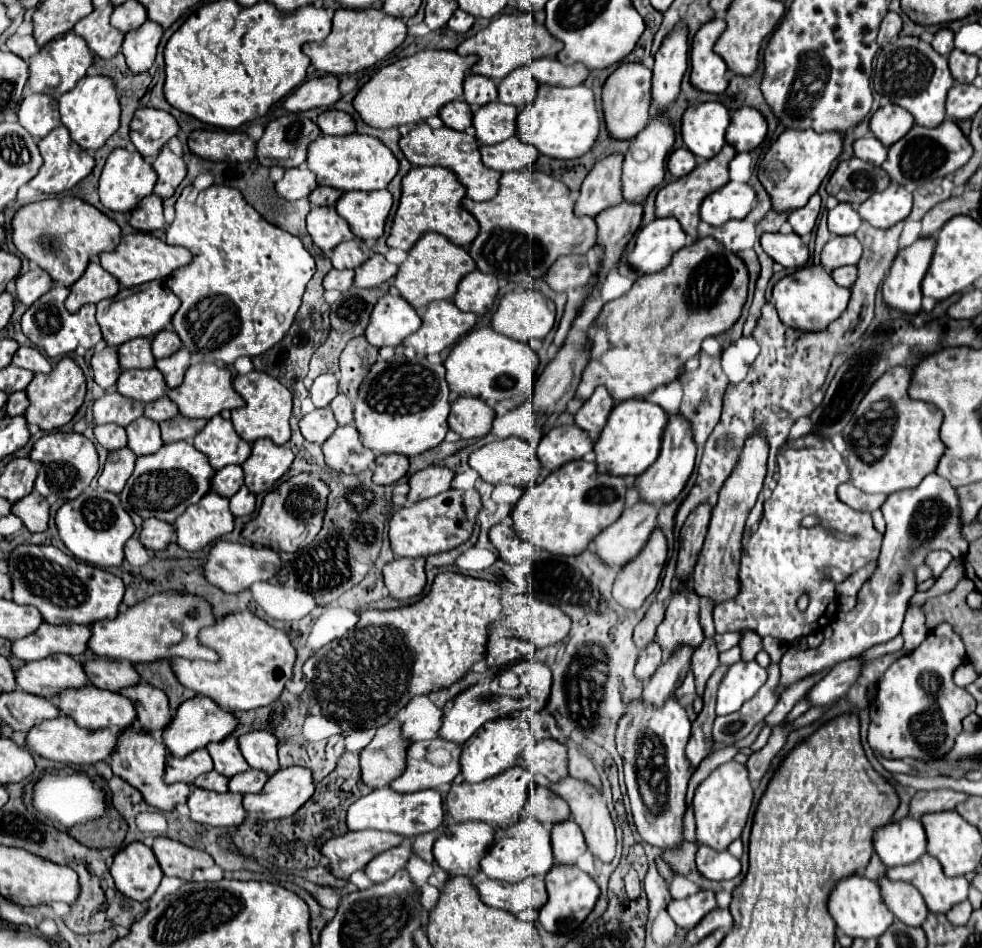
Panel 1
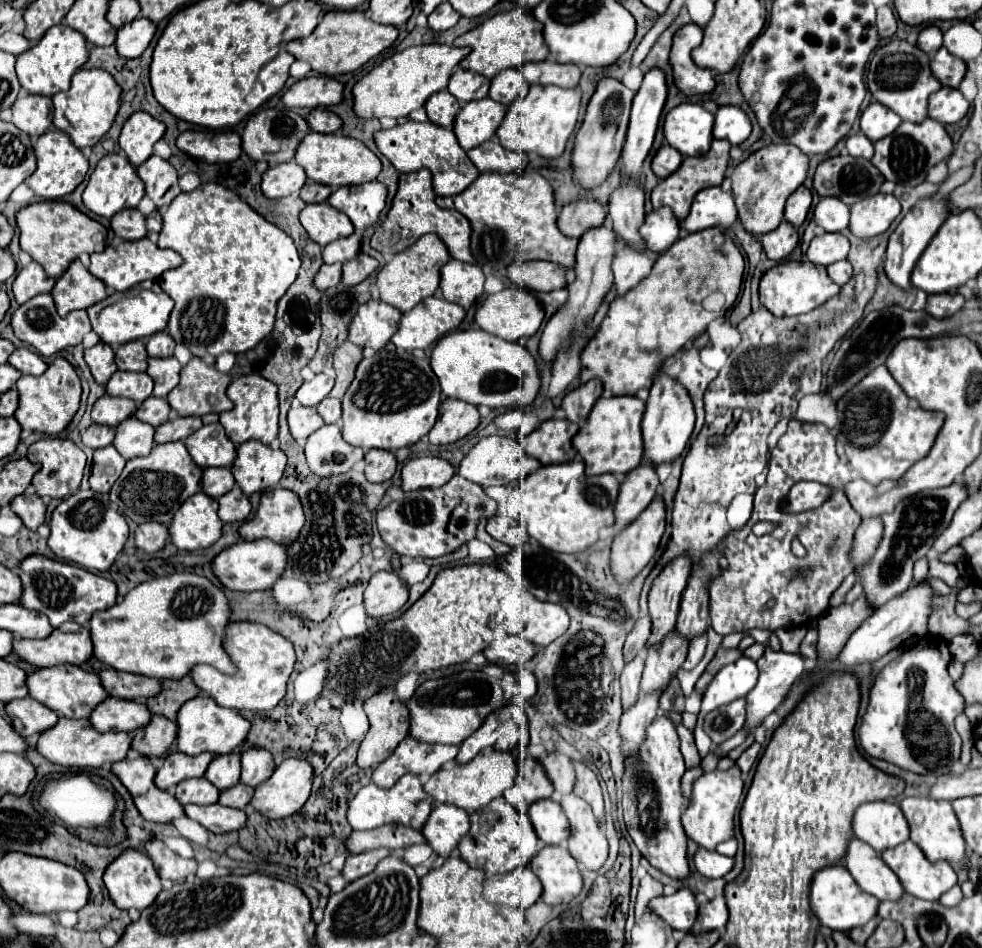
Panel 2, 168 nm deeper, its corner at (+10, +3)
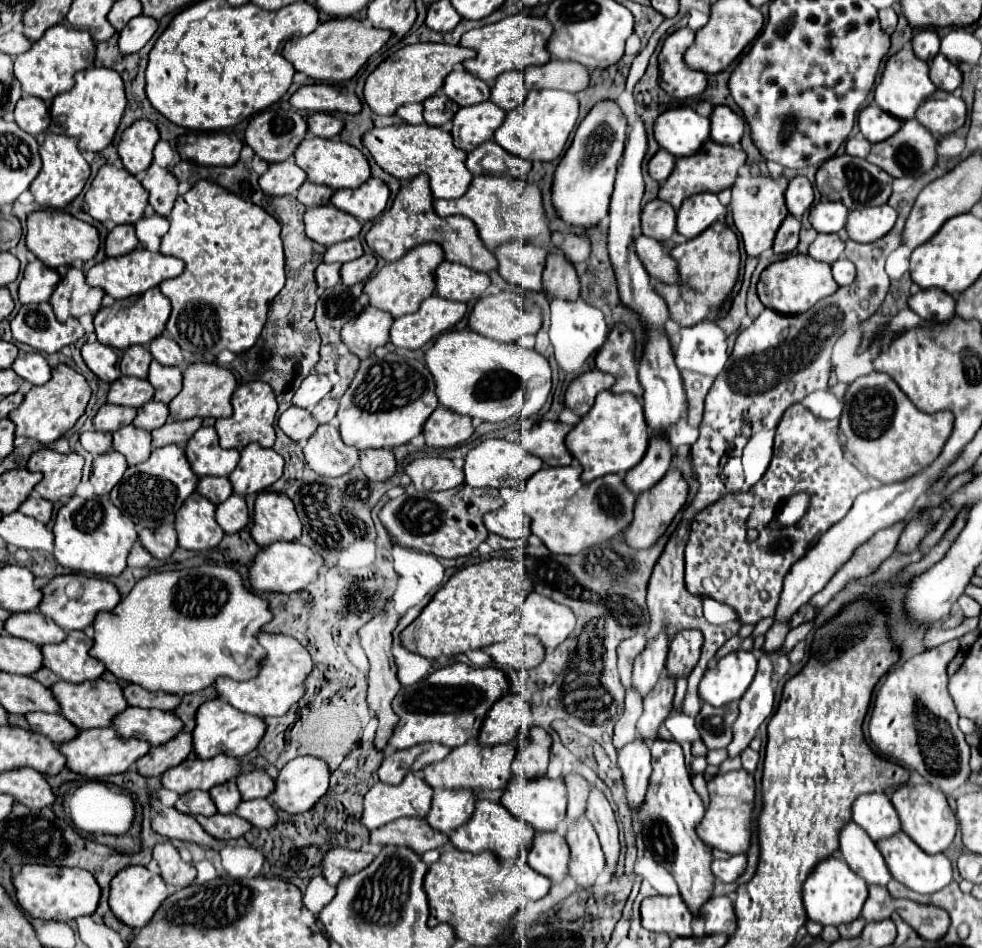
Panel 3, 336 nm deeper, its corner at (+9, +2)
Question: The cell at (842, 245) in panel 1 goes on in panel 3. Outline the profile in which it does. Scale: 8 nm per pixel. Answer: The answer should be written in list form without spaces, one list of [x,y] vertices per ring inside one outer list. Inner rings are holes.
[[[819,233],[815,237],[815,241],[809,245],[809,255],[815,259],[815,261],[823,261],[823,263],[835,263],[845,251],[845,241],[839,239],[837,233],[831,233],[831,235],[825,235],[825,233]]]

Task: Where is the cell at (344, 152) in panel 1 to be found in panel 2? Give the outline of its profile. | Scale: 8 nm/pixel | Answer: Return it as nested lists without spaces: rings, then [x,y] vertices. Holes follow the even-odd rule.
[[[308,132],[304,136],[304,142],[300,142],[300,146],[298,146],[294,160],[304,168],[308,178],[312,178],[318,184],[328,184],[332,188],[370,182],[382,170],[382,164],[374,152],[370,152],[356,138],[348,138],[342,134],[326,136],[326,134],[318,134],[318,132]]]

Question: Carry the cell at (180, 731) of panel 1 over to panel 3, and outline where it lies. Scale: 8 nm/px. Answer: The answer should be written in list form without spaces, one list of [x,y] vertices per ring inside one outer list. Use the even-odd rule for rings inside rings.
[[[213,699],[203,703],[197,709],[195,729],[193,729],[193,753],[199,759],[211,759],[213,755],[219,755],[219,753],[225,753],[231,757],[243,757],[257,747],[263,733],[265,733],[265,723],[261,717],[241,713],[229,703],[221,699]]]

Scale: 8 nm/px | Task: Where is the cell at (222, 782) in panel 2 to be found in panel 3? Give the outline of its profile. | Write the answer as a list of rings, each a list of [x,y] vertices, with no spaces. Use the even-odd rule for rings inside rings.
[[[225,781],[217,787],[213,787],[213,791],[209,791],[209,793],[211,793],[211,799],[215,801],[219,813],[225,813],[225,815],[233,813],[235,807],[241,803],[241,793],[239,793],[235,781]]]

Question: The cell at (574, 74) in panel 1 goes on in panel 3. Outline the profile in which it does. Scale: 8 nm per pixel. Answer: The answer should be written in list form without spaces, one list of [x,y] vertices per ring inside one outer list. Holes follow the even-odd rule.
[[[549,61],[539,67],[525,71],[525,85],[528,89],[561,89],[579,93],[589,85],[589,71],[581,63],[573,61]]]

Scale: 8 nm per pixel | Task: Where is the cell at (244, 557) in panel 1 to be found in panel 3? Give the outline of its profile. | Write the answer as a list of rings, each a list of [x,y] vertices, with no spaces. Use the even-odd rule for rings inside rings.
[[[275,541],[267,547],[263,547],[259,551],[259,555],[253,559],[251,567],[249,567],[249,583],[251,583],[251,591],[257,593],[293,593],[293,591],[301,591],[307,583],[311,583],[317,573],[319,567],[323,565],[321,555],[309,551],[309,547],[297,543],[297,541]]]

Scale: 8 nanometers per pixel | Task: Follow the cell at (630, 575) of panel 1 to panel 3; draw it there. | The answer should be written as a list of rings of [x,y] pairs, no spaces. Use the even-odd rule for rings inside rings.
[[[671,469],[669,473],[665,473],[665,479],[661,479],[661,483],[657,483],[657,487],[653,487],[653,491],[649,491],[649,495],[641,495],[641,499],[637,499],[635,517],[633,517],[631,525],[625,529],[625,543],[637,551],[653,547],[655,541],[669,527],[673,517],[679,513],[685,499],[687,499],[687,483],[683,481],[679,471]]]

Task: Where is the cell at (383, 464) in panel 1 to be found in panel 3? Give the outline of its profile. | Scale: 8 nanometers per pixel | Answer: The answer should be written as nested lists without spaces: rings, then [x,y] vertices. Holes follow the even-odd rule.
[[[365,449],[359,455],[361,469],[369,481],[387,481],[397,471],[397,461],[391,449]]]

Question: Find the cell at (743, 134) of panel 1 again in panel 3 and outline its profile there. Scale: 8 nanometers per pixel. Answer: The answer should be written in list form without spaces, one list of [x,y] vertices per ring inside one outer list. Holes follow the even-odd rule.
[[[719,105],[711,113],[711,139],[723,145],[737,145],[743,137],[745,121],[729,107]]]

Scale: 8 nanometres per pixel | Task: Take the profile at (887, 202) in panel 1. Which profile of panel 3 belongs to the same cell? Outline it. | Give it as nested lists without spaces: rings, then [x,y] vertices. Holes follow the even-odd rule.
[[[885,203],[879,207],[865,207],[851,211],[845,229],[853,241],[873,243],[883,235],[887,235],[895,225],[895,221],[897,221],[897,211]]]

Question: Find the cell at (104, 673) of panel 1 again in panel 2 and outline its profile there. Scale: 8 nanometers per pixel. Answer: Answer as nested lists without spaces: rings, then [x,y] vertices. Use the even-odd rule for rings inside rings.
[[[102,670],[100,680],[110,696],[124,698],[124,700],[136,700],[136,698],[152,698],[160,694],[162,682],[146,676],[136,676],[120,670]]]

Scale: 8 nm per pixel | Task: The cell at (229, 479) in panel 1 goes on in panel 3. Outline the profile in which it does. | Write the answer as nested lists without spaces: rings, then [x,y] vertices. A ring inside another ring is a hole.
[[[201,477],[197,491],[215,505],[223,503],[225,499],[229,499],[233,495],[233,487],[227,477]]]

